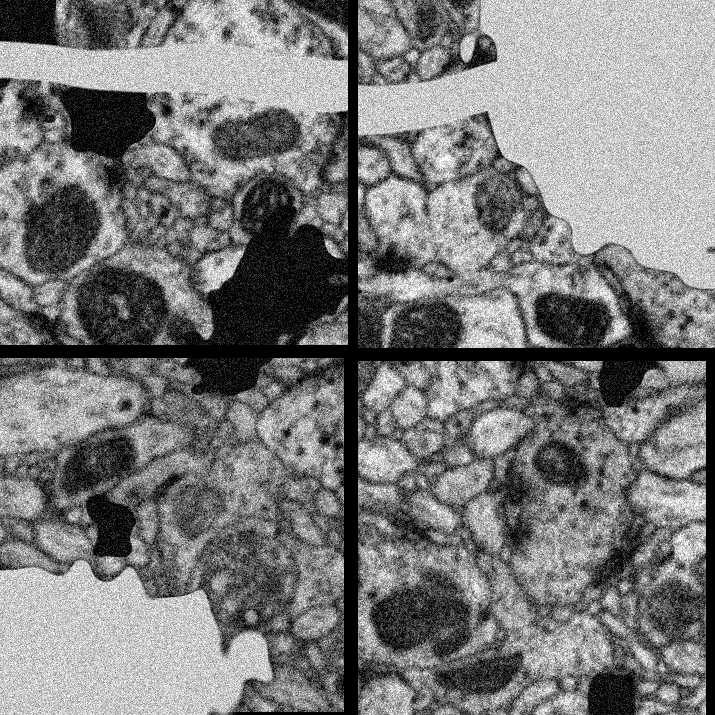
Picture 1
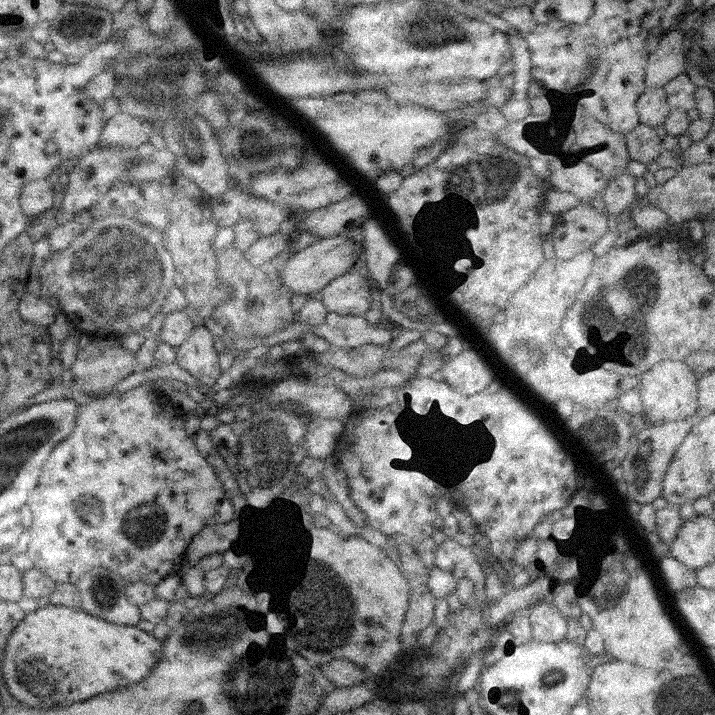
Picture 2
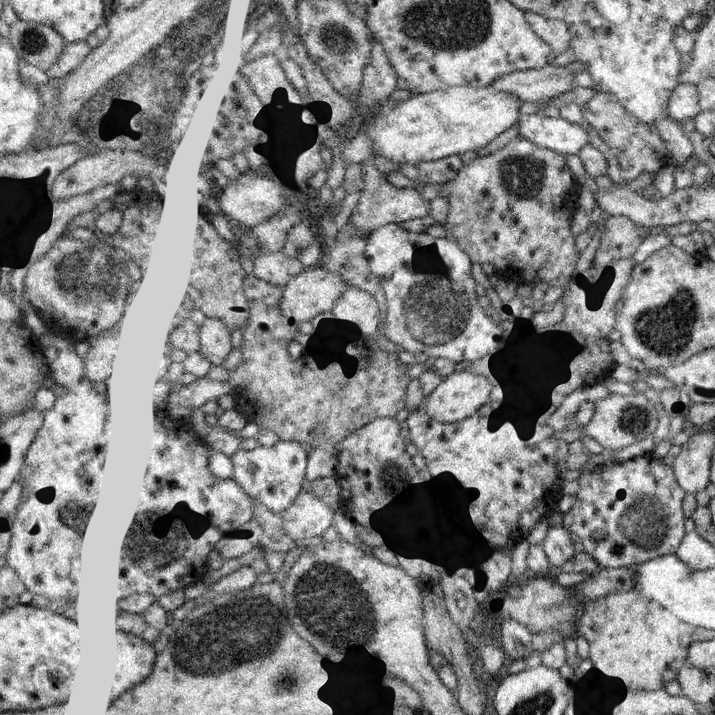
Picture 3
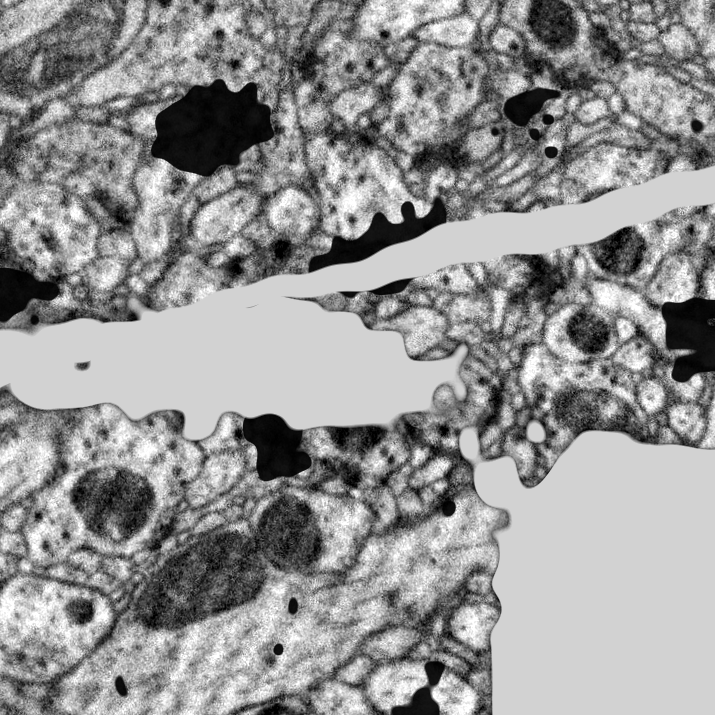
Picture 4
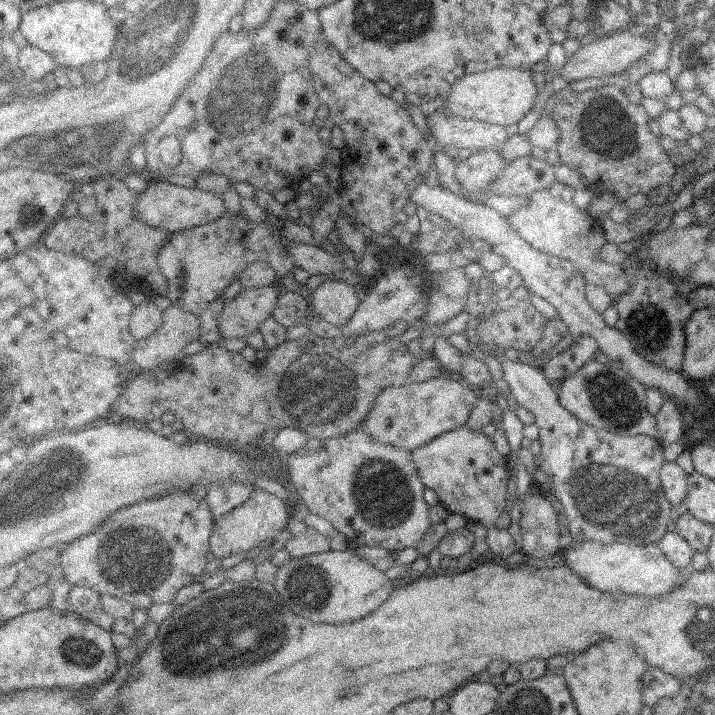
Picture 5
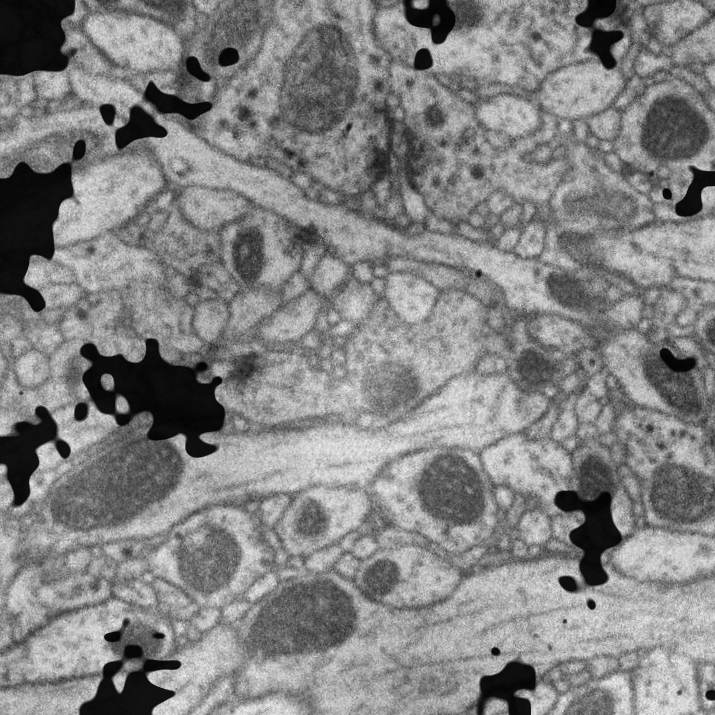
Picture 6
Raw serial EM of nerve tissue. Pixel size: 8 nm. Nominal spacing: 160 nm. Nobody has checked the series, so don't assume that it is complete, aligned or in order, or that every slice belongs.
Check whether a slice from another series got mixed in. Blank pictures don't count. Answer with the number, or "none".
none

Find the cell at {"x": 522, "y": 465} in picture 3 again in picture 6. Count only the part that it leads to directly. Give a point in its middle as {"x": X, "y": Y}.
{"x": 542, "y": 468}

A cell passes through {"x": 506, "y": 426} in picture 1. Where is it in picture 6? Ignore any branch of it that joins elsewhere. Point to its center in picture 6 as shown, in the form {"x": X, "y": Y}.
{"x": 516, "y": 116}

